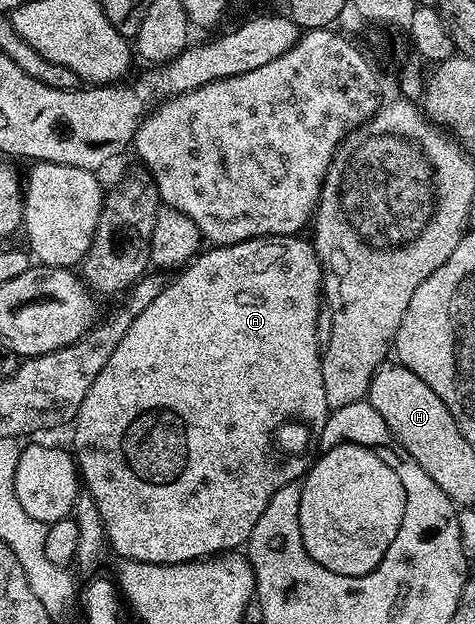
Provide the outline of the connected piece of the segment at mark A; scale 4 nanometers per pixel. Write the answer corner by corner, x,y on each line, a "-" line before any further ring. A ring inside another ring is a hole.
301,234
265,235
259,239
249,239
248,241
240,241
239,243
211,246
210,249
214,252
214,279
210,279
210,254
206,250
203,250
201,254
195,258
194,262
187,263
185,267
181,268
181,270
179,270
177,274
175,274
173,278
167,282
166,288
160,293
160,297
156,297
156,301
152,301
152,305
148,305
148,309
137,312
137,314
129,320
127,331
124,333
123,339
119,341
118,345
116,345
115,351
110,357
108,357
107,364
100,369
99,375
94,381
92,381
91,388
88,389
88,393
84,397
83,403
79,406
78,414
72,423
72,428
74,427
74,430
72,430
72,437
77,439
79,447
76,454
77,469
78,471
83,469
83,467
86,467
86,463
106,463
106,467
110,467
110,459
114,459
114,467
110,467
110,471
86,471
80,475
81,482
84,484
88,479
114,479
114,475
122,475
122,479
126,479
126,483
87,483
85,485
94,488
95,494
101,495
103,503
107,504
106,508
103,510
103,514
107,515
105,523
111,526
110,532
107,533
108,543
111,543
111,545
114,546
120,554
124,555
122,557
125,560
136,563
189,563
191,559
213,557
219,553
225,553
241,548
241,543
243,546
243,544
249,540
252,529
256,525
256,521
260,521
258,513
262,511
262,507
265,507
265,504
272,501
272,497
277,491
279,491
280,488
282,488
282,486
286,483
293,483
298,479
296,475
295,462
276,457
271,452
270,411
274,413
274,417
276,417
276,413
280,413
280,415
282,415
282,417
280,417
280,421
285,418
285,414
295,413
306,416
310,413
308,403
313,404
320,397
326,396
326,390
324,389
324,373
322,372
322,357
318,346
318,338
316,337
316,329
318,328
318,320
320,318
318,307
320,311
320,304
324,299
324,292
322,290
322,262
320,262
318,255
314,251
313,242
311,242
309,238
302,238
303,236
-
260,399
264,399
264,401
268,403
268,421
266,421
266,415
264,415
264,423
262,423
262,427
260,427
260,423
252,425
252,427
258,427
258,433
256,433
256,435
252,435
252,437
250,437
250,441
248,441
248,439
240,439
240,437
244,437
244,435
246,435
246,433
244,433
244,429
248,431
250,423
248,423
248,421
240,421
240,417
238,417
236,413
240,413
240,411
244,411
244,413
246,413
246,411
252,411
252,409
250,409
250,407
252,407
252,401
254,401
254,405
258,405
258,403
260,403

